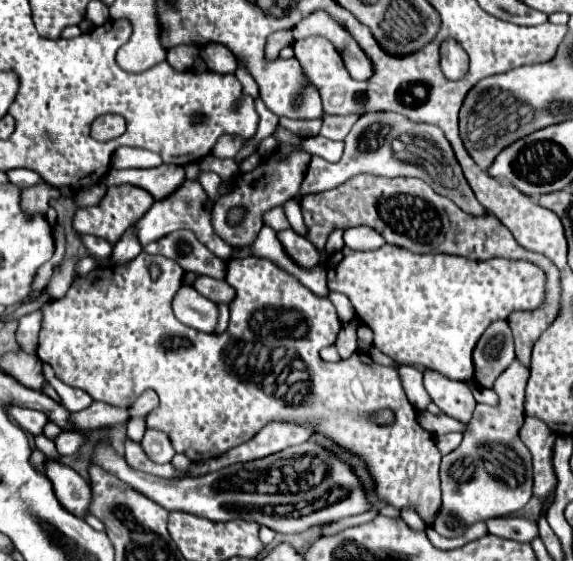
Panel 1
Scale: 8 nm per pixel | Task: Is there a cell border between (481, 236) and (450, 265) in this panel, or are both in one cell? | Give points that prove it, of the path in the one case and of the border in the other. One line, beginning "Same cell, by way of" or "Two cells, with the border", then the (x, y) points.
Two cells, with the border (386, 242), (416, 254), (456, 255), (479, 262), (494, 258), (527, 260), (541, 267), (546, 273), (546, 283)

